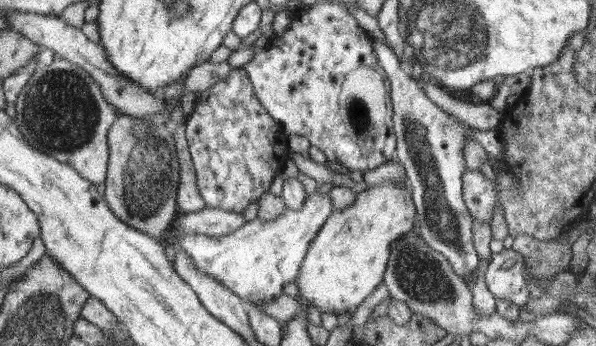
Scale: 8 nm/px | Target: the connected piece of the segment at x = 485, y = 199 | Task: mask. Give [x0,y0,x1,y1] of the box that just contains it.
[462,169,495,224]

